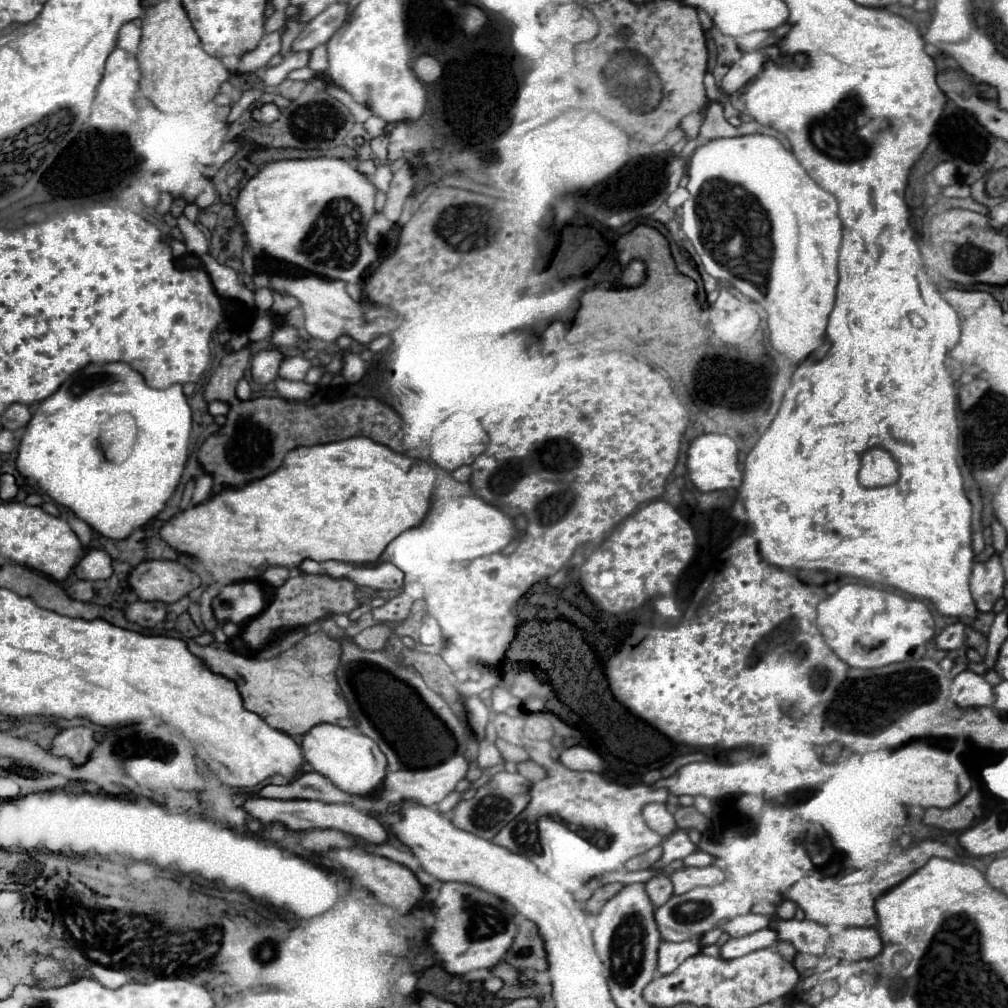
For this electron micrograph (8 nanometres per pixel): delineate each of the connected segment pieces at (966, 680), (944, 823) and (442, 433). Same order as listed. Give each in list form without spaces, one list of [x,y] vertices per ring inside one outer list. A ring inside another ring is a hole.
[[[966,670],[960,672],[952,682],[952,700],[960,708],[984,708],[992,706],[996,696],[994,688],[986,682],[984,676]]]
[[[974,788],[952,808],[946,808],[946,810],[928,808],[922,820],[928,826],[936,826],[936,828],[950,830],[950,832],[962,832],[970,828],[970,824],[974,822],[974,814],[980,806],[980,800],[982,800],[982,792]]]
[[[450,416],[432,434],[430,458],[446,472],[472,464],[488,446],[488,434],[474,416]]]

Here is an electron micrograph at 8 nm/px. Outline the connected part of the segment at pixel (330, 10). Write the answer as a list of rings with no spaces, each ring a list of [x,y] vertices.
[[[346,4],[328,6],[324,12],[320,12],[316,18],[312,18],[304,26],[304,30],[292,42],[292,50],[308,52],[320,44],[326,44],[330,40],[330,36],[344,24],[344,20],[346,20]]]

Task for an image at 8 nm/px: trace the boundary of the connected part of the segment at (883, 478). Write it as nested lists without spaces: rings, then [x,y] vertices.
[[[870,448],[862,454],[862,468],[858,480],[866,488],[890,486],[898,482],[898,462],[884,448]]]

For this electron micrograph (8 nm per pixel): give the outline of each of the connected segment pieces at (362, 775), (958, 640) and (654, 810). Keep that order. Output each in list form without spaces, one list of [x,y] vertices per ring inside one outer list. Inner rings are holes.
[[[316,724],[306,734],[302,734],[300,748],[304,750],[306,762],[314,772],[330,778],[340,790],[356,796],[372,794],[380,788],[386,774],[386,756],[380,762],[380,748],[368,736],[362,736],[356,728],[342,728],[338,724]]]
[[[954,622],[954,624],[946,626],[936,636],[936,644],[942,650],[956,650],[962,646],[962,642],[964,642],[964,624],[962,622]]]
[[[660,802],[648,804],[642,814],[644,814],[646,824],[652,830],[656,830],[660,836],[668,836],[668,834],[672,834],[678,828],[676,826],[676,820],[674,820],[674,814],[668,812],[666,804],[660,804]]]

